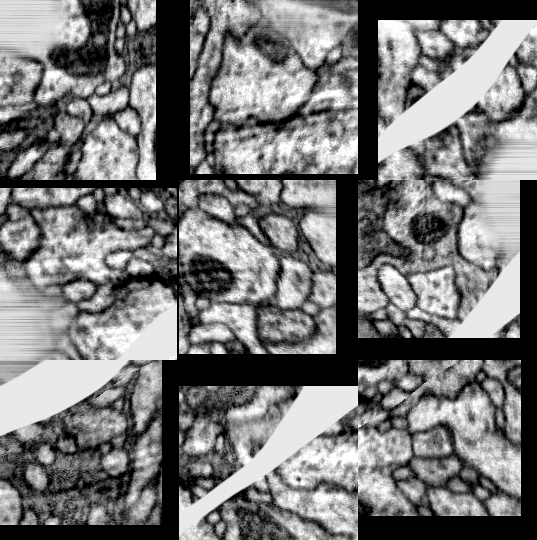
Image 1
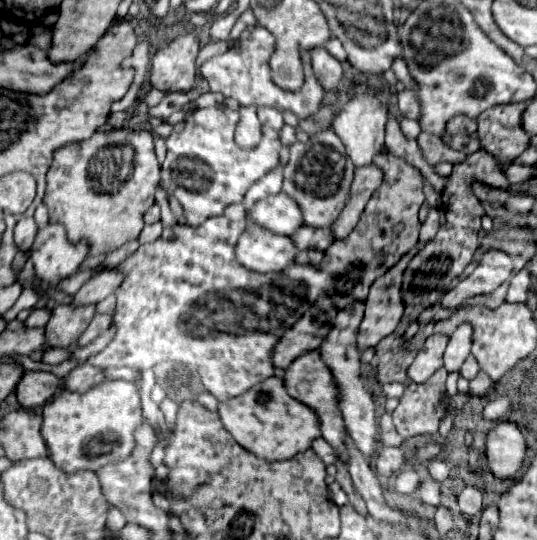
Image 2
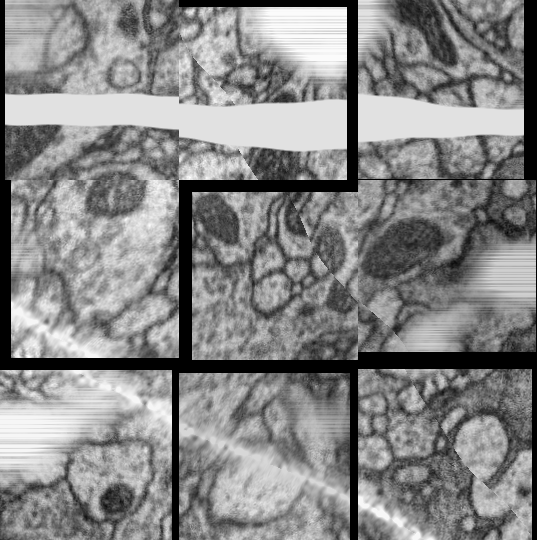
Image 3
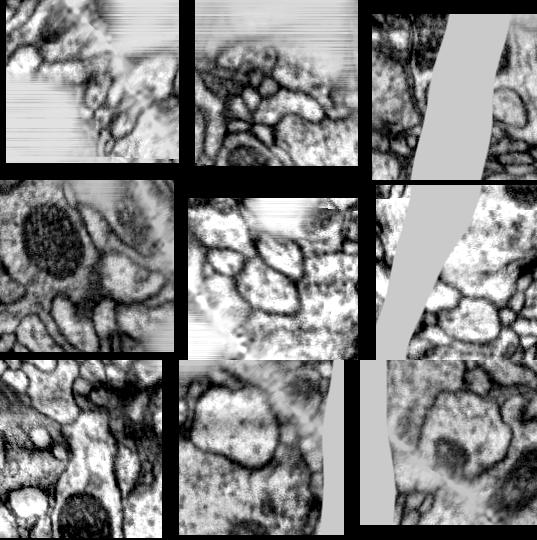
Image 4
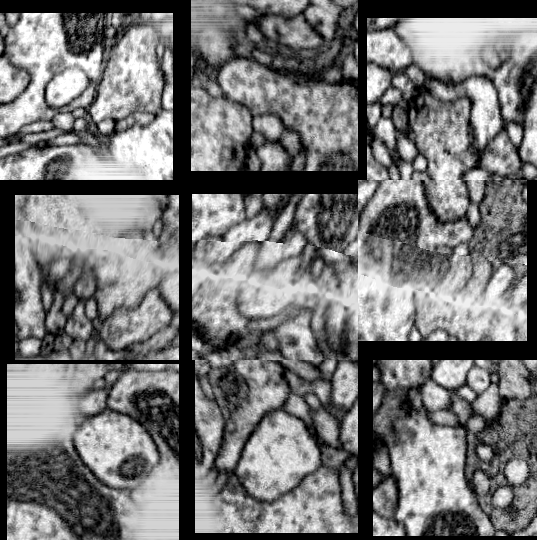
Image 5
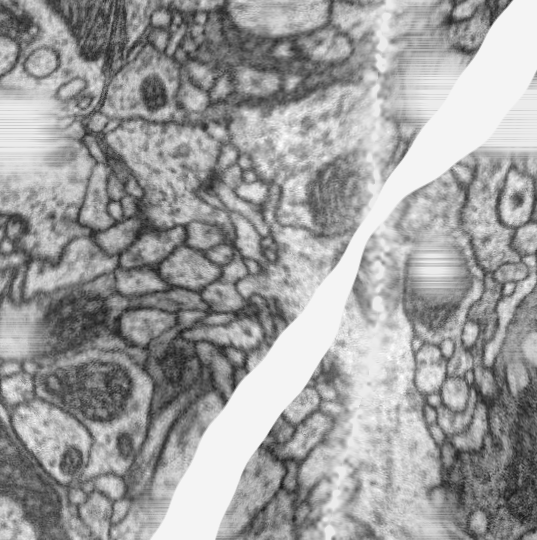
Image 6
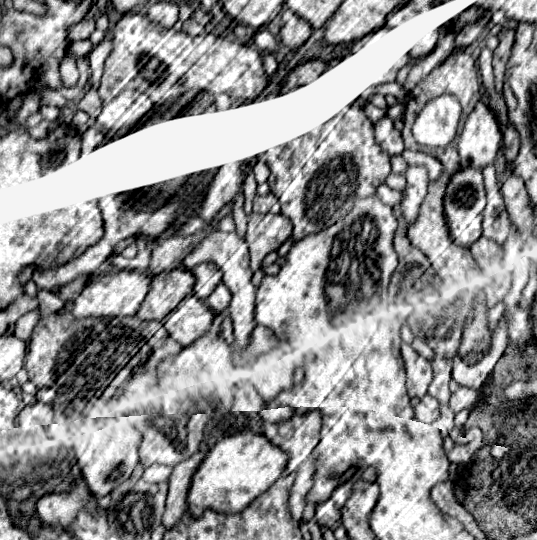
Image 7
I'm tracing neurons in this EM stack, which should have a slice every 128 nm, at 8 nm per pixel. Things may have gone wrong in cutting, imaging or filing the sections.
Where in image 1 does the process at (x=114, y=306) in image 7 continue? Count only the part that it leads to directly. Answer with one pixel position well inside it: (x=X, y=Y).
(x=464, y=511)

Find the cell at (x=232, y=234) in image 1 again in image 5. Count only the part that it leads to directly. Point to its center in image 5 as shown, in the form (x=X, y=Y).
(x=113, y=446)

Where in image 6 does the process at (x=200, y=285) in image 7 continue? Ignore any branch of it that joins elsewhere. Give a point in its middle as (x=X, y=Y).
(x=204, y=235)

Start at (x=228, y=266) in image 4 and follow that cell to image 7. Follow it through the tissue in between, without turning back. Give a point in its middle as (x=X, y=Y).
(x=220, y=300)

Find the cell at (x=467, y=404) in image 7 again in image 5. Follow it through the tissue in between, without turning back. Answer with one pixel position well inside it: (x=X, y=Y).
(x=478, y=379)

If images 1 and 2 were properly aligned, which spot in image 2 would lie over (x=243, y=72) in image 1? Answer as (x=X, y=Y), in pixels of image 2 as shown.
(x=304, y=405)

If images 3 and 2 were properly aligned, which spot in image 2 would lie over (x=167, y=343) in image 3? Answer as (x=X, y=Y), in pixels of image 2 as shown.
(x=138, y=306)

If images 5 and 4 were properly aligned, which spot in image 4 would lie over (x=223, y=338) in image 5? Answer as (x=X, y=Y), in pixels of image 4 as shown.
(x=324, y=345)

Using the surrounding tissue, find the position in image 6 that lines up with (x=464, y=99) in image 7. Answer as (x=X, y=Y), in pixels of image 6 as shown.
(x=476, y=40)

